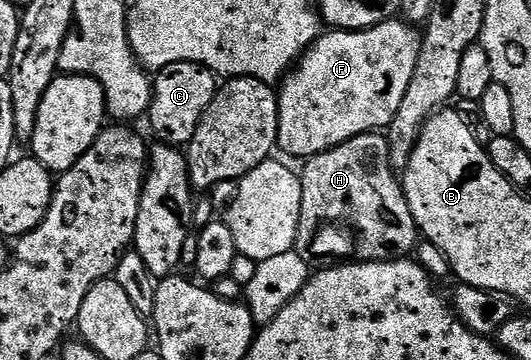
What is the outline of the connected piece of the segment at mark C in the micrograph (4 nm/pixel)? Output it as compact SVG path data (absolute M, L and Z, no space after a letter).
M176 62L157 69L152 80L152 99L148 121L166 146L186 146L193 138L197 124L220 87L219 77L209 68L192 62Z

